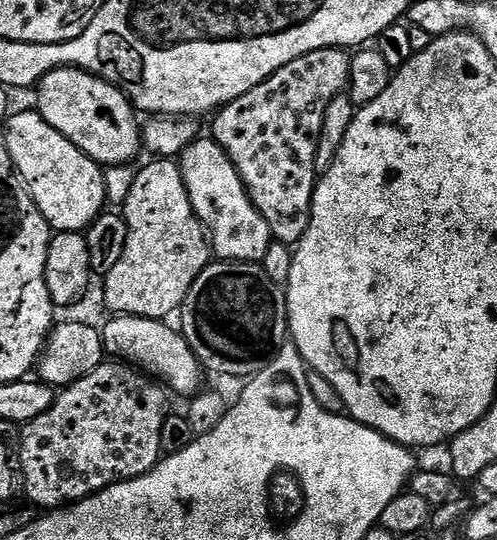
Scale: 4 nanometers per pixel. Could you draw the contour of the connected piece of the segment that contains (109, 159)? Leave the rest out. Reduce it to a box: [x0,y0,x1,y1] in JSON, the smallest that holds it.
[37,66,141,168]

